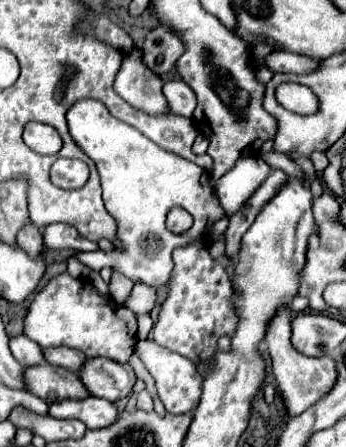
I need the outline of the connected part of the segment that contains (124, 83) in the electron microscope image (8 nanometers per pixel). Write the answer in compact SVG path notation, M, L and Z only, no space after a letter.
M137 50L129 52L115 78L117 94L139 110L159 114L169 112L161 88L163 80L145 68L145 64L141 62L141 54Z

